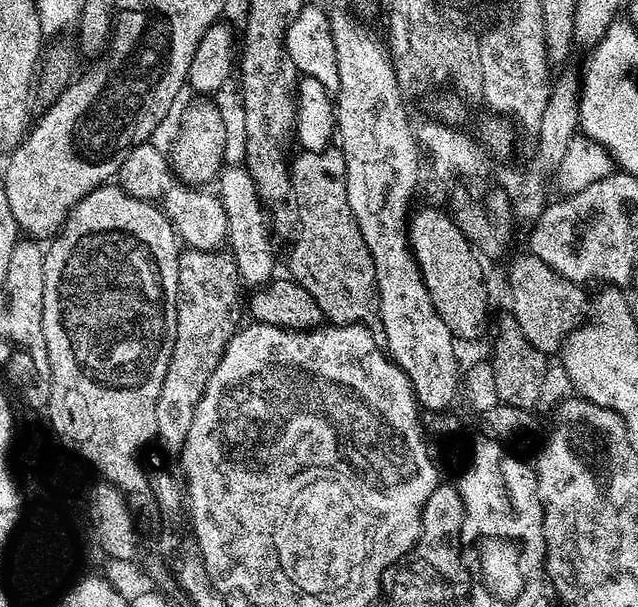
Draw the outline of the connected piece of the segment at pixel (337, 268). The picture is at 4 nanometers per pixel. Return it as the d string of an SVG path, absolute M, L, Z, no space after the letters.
M328 144L322 150L303 150L296 158L294 155L290 167L299 205L299 224L293 235L295 243L287 258L290 277L317 300L328 323L337 326L374 323L379 312L377 272L347 195L347 169L342 149Z

